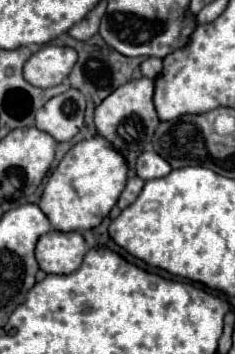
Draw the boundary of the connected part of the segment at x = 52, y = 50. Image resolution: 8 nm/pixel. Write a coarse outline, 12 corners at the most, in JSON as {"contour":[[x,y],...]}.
{"contour":[[46,45],[24,65],[34,87],[54,87],[70,73],[76,53]]}

